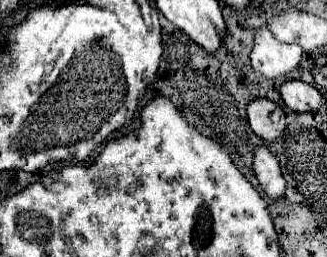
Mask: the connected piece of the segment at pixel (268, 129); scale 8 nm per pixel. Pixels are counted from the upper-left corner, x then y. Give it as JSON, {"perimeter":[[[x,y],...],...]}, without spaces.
{"perimeter":[[[254,98],[246,106],[248,124],[256,136],[264,140],[274,140],[286,130],[286,116],[282,106],[274,104],[268,98]]]}

